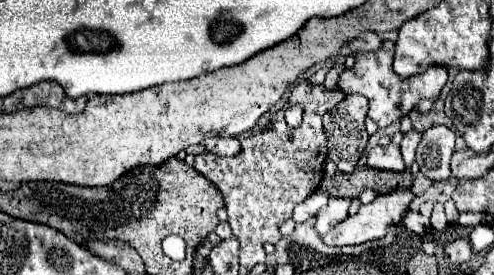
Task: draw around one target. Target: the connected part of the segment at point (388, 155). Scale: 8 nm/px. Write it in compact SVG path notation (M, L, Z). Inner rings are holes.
M395 144L375 146L367 154L367 166L379 168L379 170L395 170L395 172L403 172L405 170L399 146L395 146Z

